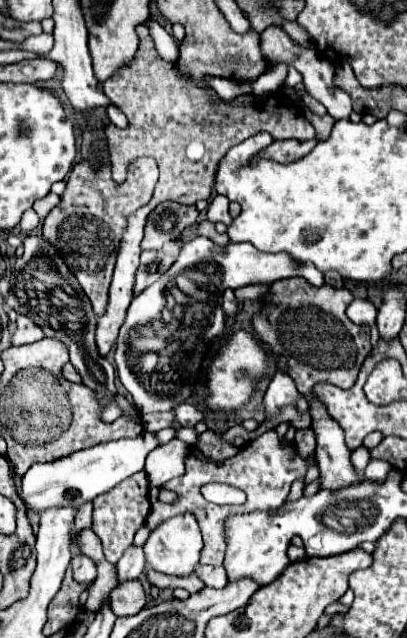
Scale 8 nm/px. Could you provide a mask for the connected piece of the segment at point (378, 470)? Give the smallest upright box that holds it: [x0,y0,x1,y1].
[366,458,390,482]

